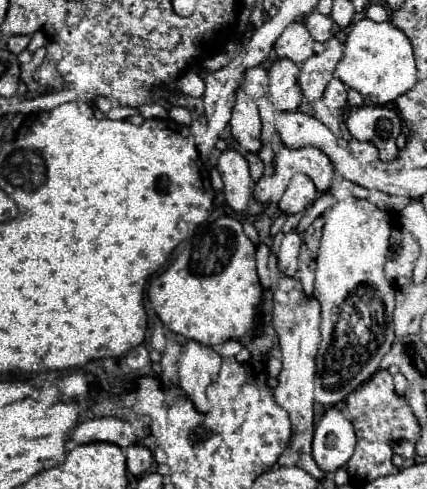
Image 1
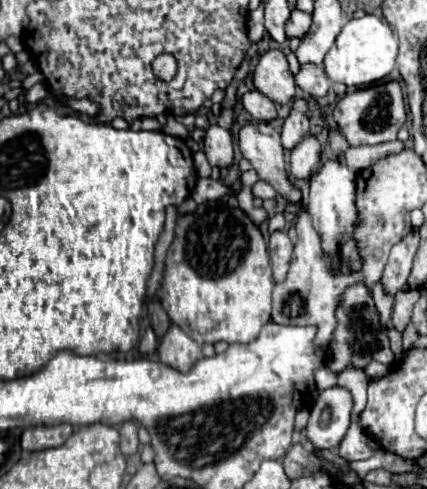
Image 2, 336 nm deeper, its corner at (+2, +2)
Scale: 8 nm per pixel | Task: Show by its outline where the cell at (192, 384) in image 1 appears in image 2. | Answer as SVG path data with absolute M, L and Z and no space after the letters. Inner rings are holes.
M170 325L170 329L160 339L158 357L162 363L178 371L188 371L198 359L202 359L202 349L180 327Z

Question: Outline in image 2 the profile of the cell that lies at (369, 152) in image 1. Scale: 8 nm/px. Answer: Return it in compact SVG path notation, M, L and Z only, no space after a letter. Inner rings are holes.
M392 141L392 143L380 143L372 147L350 147L346 151L346 165L354 173L368 169L368 165L374 165L378 159L388 157L392 153L400 153L404 149L402 141Z

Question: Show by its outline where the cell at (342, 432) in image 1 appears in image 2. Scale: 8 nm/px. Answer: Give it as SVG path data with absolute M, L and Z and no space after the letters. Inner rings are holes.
M330 387L318 393L306 427L306 435L316 449L336 449L350 425L352 395L344 387Z

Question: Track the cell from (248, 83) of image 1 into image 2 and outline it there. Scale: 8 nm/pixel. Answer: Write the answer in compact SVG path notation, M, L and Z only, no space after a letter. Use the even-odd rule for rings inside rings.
M260 91L244 93L242 105L250 113L252 121L256 121L256 123L262 123L262 121L268 123L268 121L276 119L276 105L266 95L262 95Z

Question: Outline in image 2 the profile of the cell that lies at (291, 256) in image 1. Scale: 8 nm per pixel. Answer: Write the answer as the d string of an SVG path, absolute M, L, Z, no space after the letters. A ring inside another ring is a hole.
M274 231L270 235L270 261L272 261L272 269L274 269L274 281L280 283L284 281L286 273L288 273L288 265L290 265L290 257L292 257L292 241L288 239L288 235L284 231Z

